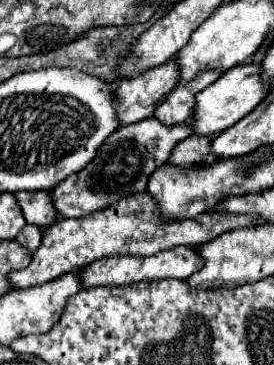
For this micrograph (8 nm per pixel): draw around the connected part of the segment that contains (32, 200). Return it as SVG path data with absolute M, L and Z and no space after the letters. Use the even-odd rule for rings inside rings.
M20 191L18 193L18 205L22 207L22 213L26 217L26 223L48 227L56 221L56 211L52 207L52 197L48 191Z

